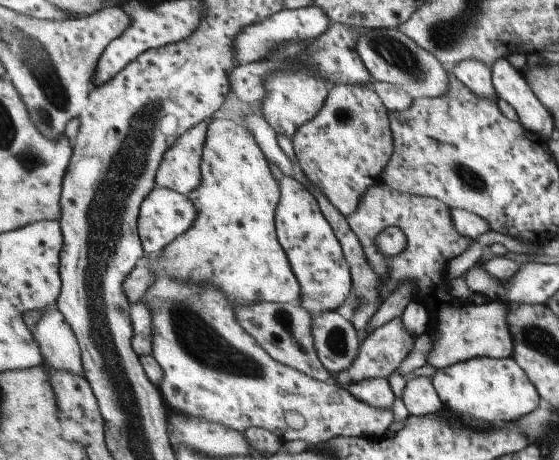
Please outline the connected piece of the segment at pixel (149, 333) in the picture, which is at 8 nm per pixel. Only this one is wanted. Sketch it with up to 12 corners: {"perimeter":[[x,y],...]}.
{"perimeter":[[146,302],[132,307],[134,348],[154,354],[152,312]]}

